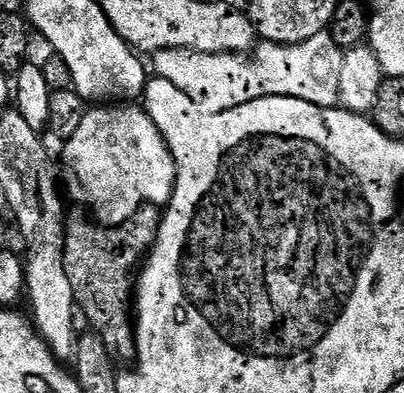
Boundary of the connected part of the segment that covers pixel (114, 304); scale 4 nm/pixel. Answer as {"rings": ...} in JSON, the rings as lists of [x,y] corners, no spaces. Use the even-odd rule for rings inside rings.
{"rings":[[[147,205],[140,214],[117,228],[91,225],[87,236],[71,233],[67,237],[67,276],[73,285],[78,310],[82,318],[84,315],[95,326],[92,327],[94,334],[105,336],[107,346],[120,360],[135,355],[133,292],[137,287],[137,268],[158,242],[162,224],[163,211]]]}

